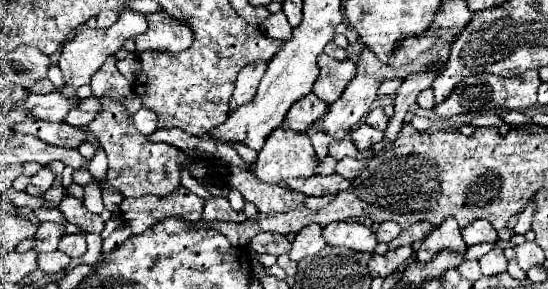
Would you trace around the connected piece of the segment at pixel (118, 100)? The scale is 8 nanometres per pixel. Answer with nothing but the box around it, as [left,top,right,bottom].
[88,58,192,196]

